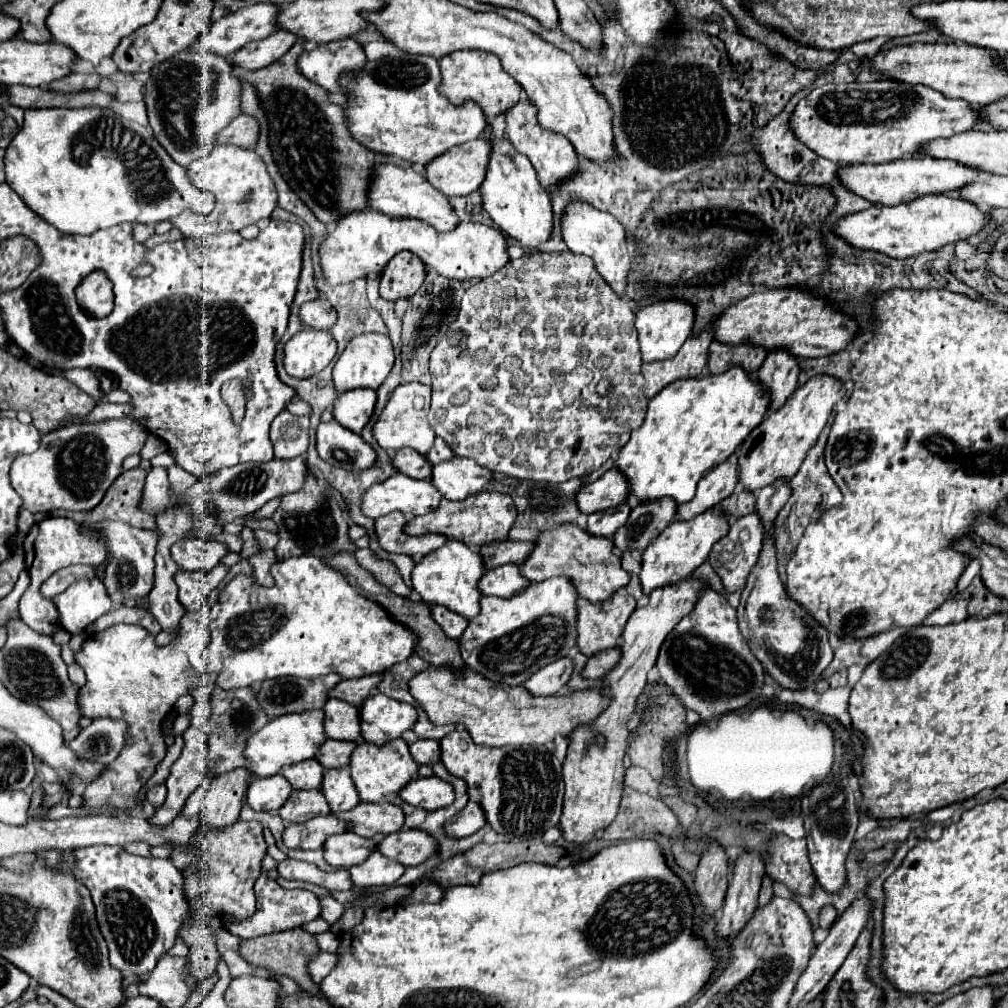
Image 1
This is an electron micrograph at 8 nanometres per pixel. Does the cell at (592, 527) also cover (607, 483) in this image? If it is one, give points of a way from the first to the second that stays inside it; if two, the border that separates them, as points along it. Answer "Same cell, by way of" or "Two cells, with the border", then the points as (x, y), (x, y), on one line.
Two cells, with the border (589, 514), (596, 513), (597, 511), (604, 511), (605, 509), (617, 507), (617, 505), (621, 505), (621, 503), (629, 502)

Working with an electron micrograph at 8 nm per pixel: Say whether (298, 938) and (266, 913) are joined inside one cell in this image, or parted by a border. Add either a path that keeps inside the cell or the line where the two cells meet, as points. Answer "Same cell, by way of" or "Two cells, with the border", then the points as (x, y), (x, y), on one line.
Two cells, with the border (240, 940), (254, 939), (257, 937), (262, 937), (263, 935), (270, 935), (271, 933), (278, 933), (281, 931), (290, 931), (302, 927)

